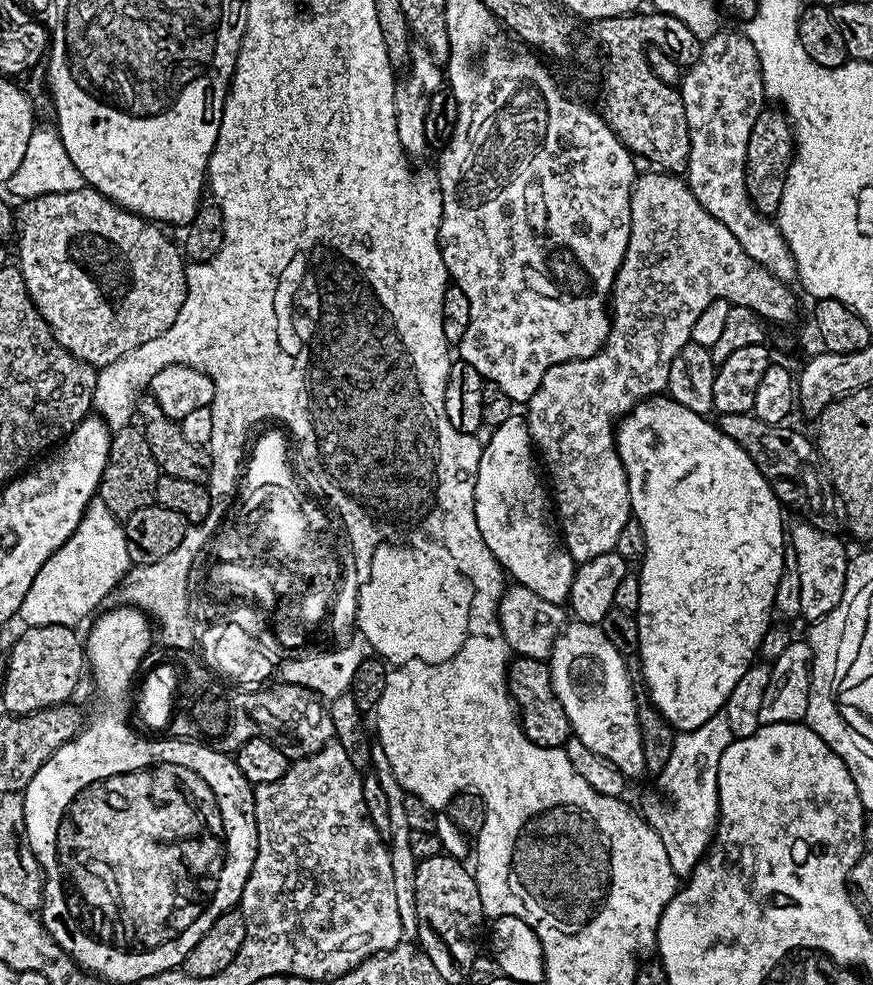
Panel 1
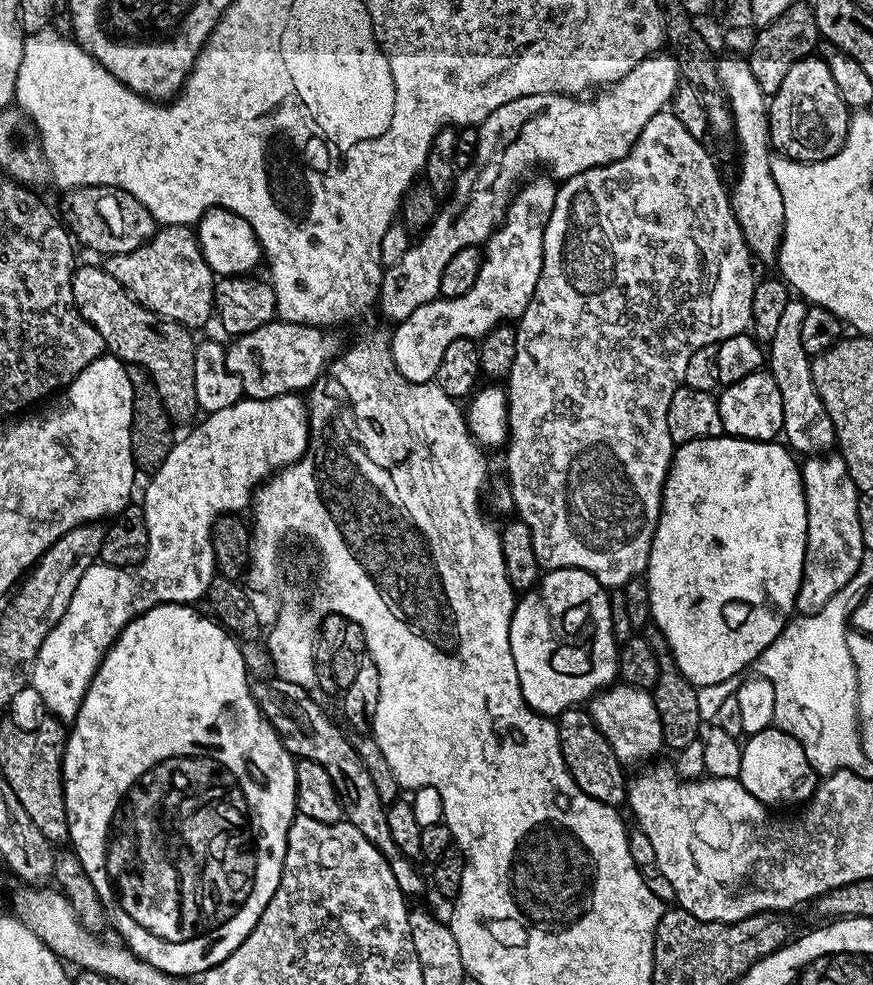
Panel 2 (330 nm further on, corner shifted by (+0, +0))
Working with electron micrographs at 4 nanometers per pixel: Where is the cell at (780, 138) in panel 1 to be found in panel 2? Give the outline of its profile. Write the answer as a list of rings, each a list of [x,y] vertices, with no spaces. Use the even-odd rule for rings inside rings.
[[[816,54],[804,60],[794,62],[778,90],[771,93],[768,100],[768,139],[771,147],[776,148],[781,157],[797,161],[801,164],[813,164],[819,160],[830,158],[842,150],[848,133],[850,109],[842,102],[842,94],[838,94],[838,86],[834,86],[834,78],[830,78],[830,66]]]

